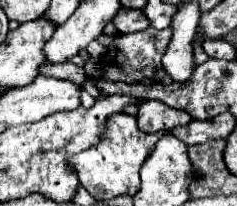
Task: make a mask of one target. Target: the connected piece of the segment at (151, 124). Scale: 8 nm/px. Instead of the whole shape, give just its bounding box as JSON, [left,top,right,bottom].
[138,100,192,132]

